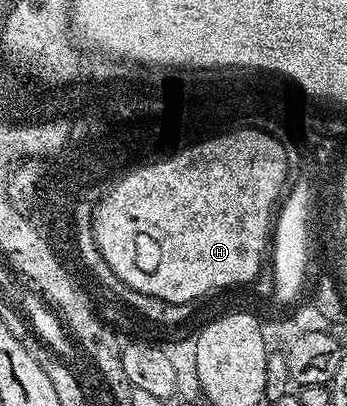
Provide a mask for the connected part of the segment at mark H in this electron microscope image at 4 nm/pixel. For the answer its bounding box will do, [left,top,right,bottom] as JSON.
[93,134,288,307]

